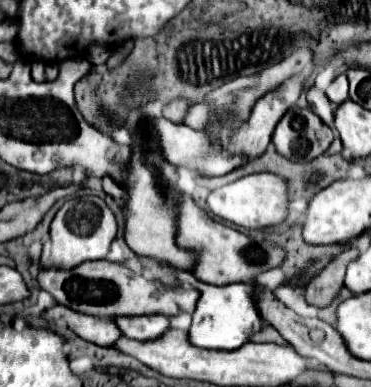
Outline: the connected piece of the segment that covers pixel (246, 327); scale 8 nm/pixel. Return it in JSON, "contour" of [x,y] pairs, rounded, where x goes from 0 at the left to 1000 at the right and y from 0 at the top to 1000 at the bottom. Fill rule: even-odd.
{"contour":[[[472,695],[474,716],[493,736],[536,744],[536,786],[520,806],[520,837],[509,848],[509,873],[536,899],[563,904],[633,904],[671,884],[671,868],[704,853],[704,817],[687,791],[687,739],[682,734],[612,734],[574,739],[531,724],[512,703]]]}

